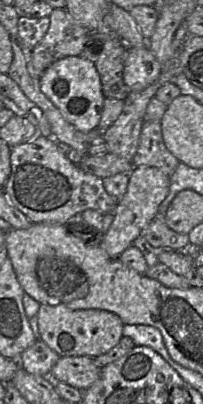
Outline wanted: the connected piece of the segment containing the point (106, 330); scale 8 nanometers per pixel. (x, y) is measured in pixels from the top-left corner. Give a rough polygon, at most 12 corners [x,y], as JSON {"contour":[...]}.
{"contour":[[41,304],[38,339],[59,357],[97,357],[115,347],[124,324],[112,312]]}

